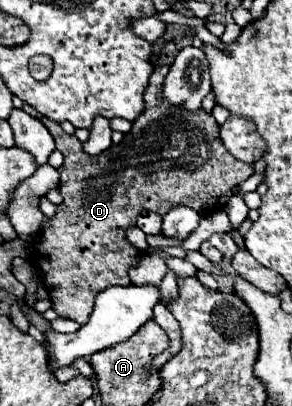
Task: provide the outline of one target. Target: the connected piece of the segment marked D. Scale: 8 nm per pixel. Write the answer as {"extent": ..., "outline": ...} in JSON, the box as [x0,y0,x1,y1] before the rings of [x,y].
{"extent":[33,64,253,324],"outline":[[[169,64],[155,68],[145,90],[145,112],[133,122],[133,128],[129,134],[125,134],[123,142],[119,146],[111,146],[109,152],[103,152],[101,156],[85,156],[77,136],[65,134],[57,122],[39,116],[39,120],[51,132],[57,150],[65,156],[65,164],[59,168],[59,192],[63,196],[63,204],[57,206],[57,216],[49,220],[49,228],[41,232],[41,238],[37,238],[33,266],[41,268],[43,284],[53,302],[53,310],[61,318],[71,318],[79,324],[85,324],[93,312],[93,302],[99,292],[115,284],[127,284],[127,270],[137,264],[139,250],[125,240],[125,230],[135,224],[135,218],[141,212],[152,211],[164,215],[177,204],[189,206],[199,214],[221,210],[233,196],[233,188],[253,174],[253,164],[237,160],[223,146],[219,138],[219,124],[211,112],[205,112],[203,108],[189,112],[165,100],[163,82],[169,68]]]}

